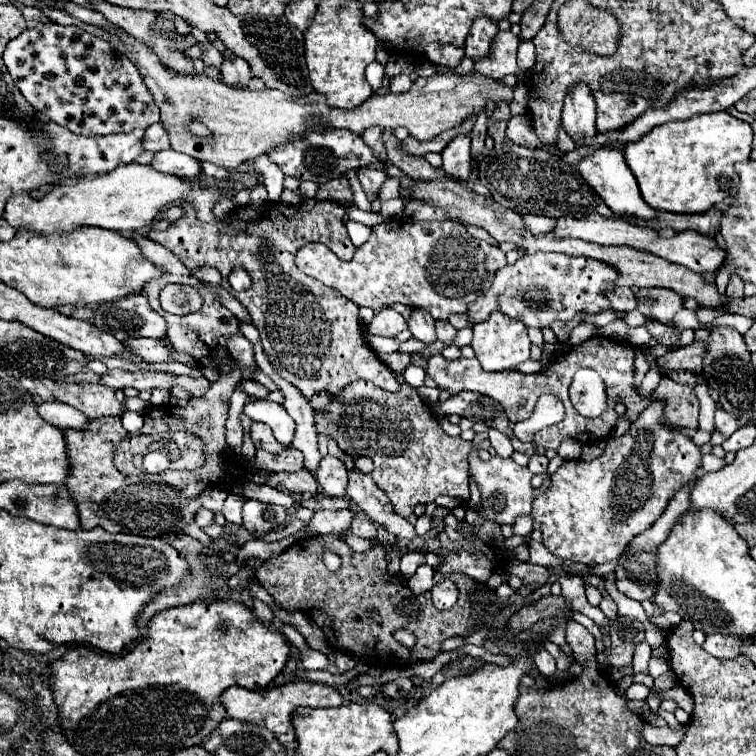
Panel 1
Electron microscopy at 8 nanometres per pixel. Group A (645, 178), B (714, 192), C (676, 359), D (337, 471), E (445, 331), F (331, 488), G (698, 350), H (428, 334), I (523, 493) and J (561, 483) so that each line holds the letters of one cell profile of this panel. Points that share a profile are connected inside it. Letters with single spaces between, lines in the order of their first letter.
A B
C G
D F
E
H
I
J

